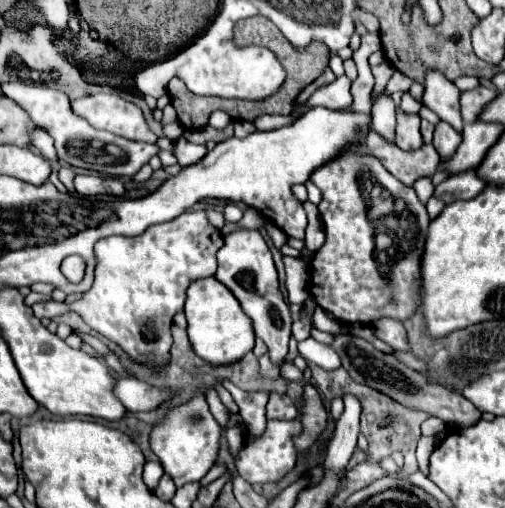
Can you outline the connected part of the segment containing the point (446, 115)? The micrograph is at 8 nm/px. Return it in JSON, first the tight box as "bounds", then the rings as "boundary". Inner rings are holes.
{"bounds":[423,70,463,132],"boundary":[[[429,70],[425,78],[425,94],[423,102],[427,108],[431,108],[443,122],[451,124],[457,132],[463,130],[461,112],[459,112],[459,96],[461,92],[457,86],[447,80],[443,74],[437,74],[437,70]]]}

